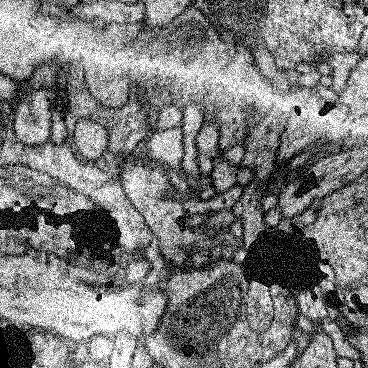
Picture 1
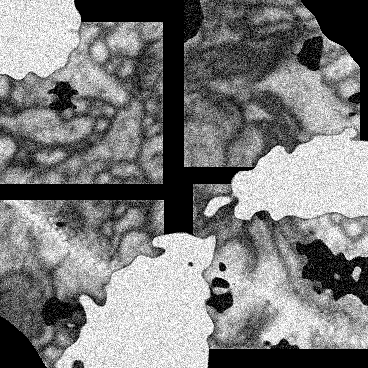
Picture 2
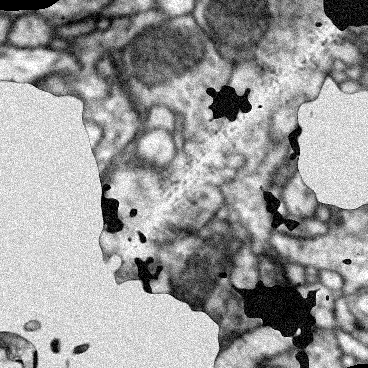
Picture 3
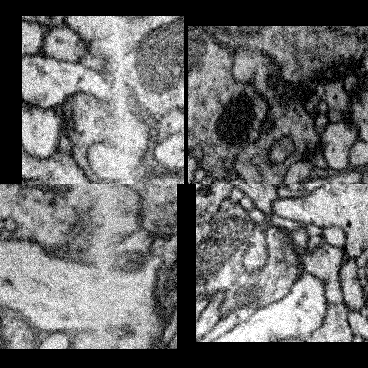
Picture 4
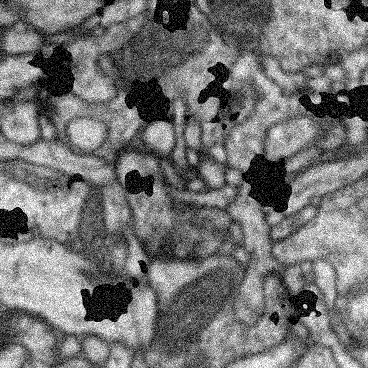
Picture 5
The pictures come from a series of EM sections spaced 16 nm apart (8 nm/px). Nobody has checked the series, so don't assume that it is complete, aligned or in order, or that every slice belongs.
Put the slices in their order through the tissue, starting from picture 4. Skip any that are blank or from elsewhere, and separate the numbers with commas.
4, 2, 3, 5, 1

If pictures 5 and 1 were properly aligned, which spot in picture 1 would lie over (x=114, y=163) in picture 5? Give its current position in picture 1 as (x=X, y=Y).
(x=120, y=181)

